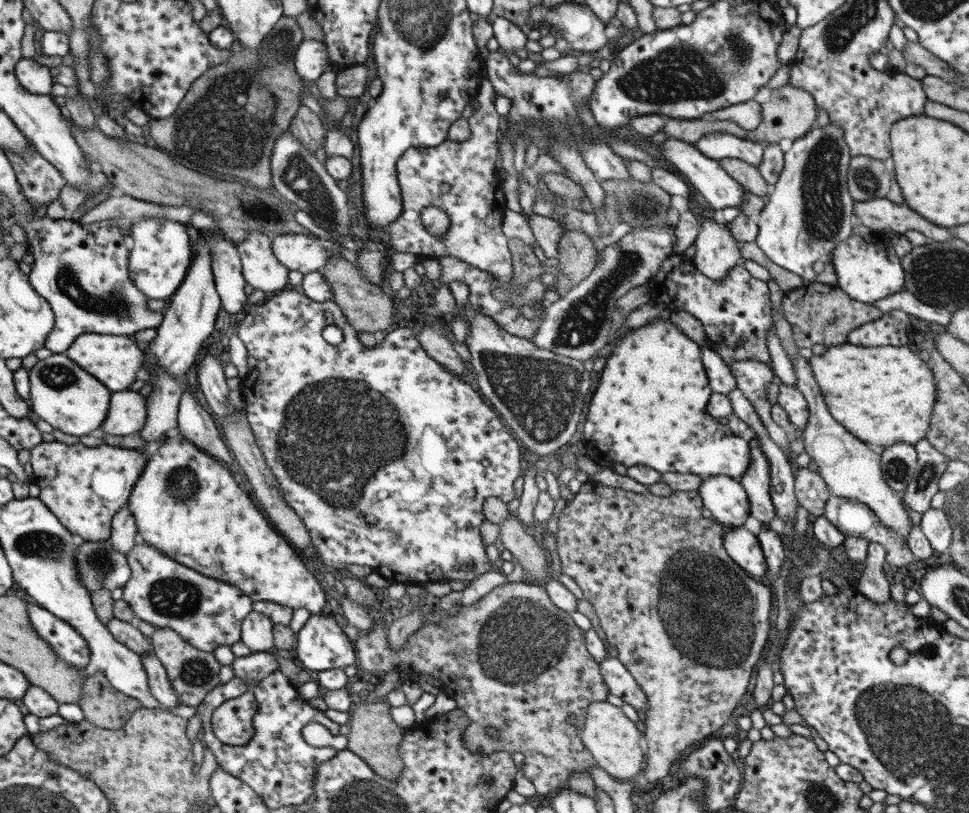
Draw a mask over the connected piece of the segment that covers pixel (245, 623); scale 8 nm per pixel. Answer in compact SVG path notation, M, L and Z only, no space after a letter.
M249 612L240 625L239 640L251 651L271 650L273 646L272 623L265 614Z

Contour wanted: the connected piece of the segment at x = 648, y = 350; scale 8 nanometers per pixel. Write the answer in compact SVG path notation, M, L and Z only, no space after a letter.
M653 317L648 320L643 326L637 328L627 329L626 333L618 339L617 343L609 356L605 358L605 363L602 368L599 382L595 392L591 396L587 410L583 421L583 442L586 448L587 455L590 458L598 461L604 466L610 467L613 462L623 464L626 468L633 468L636 464L642 464L645 468L652 468L659 474L664 472L669 473L681 473L681 474L696 474L702 478L705 476L728 476L732 479L741 478L741 475L748 469L750 461L749 445L745 439L739 439L730 431L726 431L726 427L717 422L717 419L713 418L706 411L706 402L709 396L711 396L711 389L707 381L707 375L703 370L703 365L700 357L700 346L691 341L679 328L675 327L669 319L661 319L659 317Z

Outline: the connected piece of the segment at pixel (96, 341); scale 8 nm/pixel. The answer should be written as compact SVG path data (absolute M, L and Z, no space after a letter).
M83 333L64 352L67 358L77 362L85 372L95 376L110 393L129 390L142 365L142 350L130 336L105 333Z

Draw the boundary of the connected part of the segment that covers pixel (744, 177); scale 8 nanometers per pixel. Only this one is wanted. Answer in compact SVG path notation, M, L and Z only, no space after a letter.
M720 158L717 159L717 165L731 177L731 179L737 181L743 190L752 192L759 196L765 196L771 190L771 186L767 185L759 174L759 171L739 160L738 158Z

